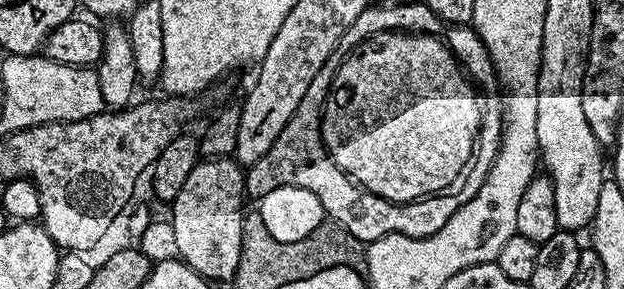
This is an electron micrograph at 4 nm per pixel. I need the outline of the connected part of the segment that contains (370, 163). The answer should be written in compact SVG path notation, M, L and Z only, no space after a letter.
M384 29L379 33L381 35L372 35L365 43L358 44L341 61L336 76L334 74L331 76L328 96L320 116L320 132L334 165L338 165L338 169L342 169L342 173L349 175L353 183L391 203L414 203L417 199L427 199L430 195L447 192L463 176L474 155L476 134L480 128L481 102L475 86L464 74L464 68L460 66L459 59L453 55L443 38L435 39L432 35L411 35L413 32L408 29Z

